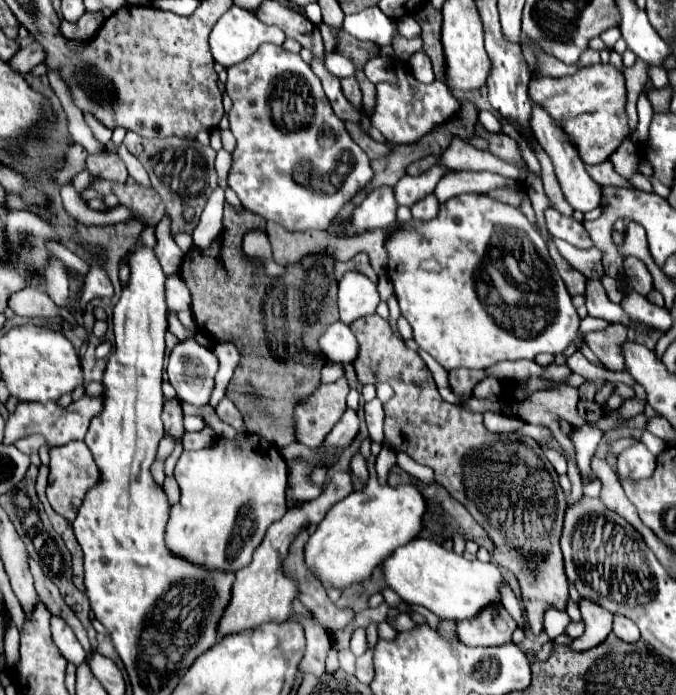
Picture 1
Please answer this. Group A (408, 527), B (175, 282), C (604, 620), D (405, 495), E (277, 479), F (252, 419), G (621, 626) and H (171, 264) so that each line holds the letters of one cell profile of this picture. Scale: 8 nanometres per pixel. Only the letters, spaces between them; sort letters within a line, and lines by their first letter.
A D
B
C
E
F
G
H

